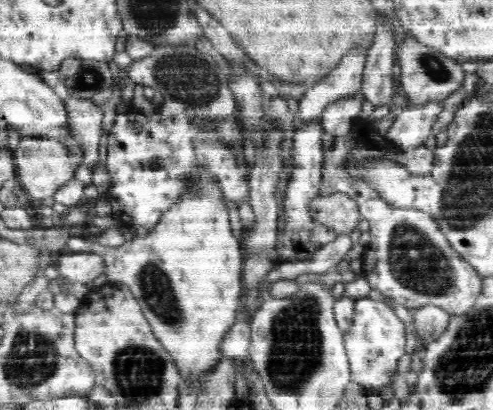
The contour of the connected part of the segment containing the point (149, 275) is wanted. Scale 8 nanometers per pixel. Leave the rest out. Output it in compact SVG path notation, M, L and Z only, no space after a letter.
M191 173L191 180L193 180L193 185L191 189L183 195L183 199L179 203L175 203L162 219L158 221L157 227L151 229L148 236L134 238L130 242L125 242L121 247L105 247L97 242L89 242L87 238L83 236L71 236L65 245L66 251L71 252L93 252L101 257L106 265L106 275L110 282L122 282L126 285L130 292L134 294L135 299L138 301L140 308L142 309L144 319L151 324L152 332L157 336L157 339L163 344L163 347L169 353L172 358L172 364L176 366L177 372L180 373L182 379L197 379L197 377L203 377L203 375L209 375L215 365L219 363L221 359L221 351L219 351L219 344L223 341L227 330L231 325L235 325L237 318L239 318L236 313L239 313L239 304L241 293L243 293L243 285L241 285L241 275L243 275L243 264L245 254L241 253L241 240L237 240L233 231L231 230L231 225L229 224L229 212L226 211L224 203L222 203L222 197L220 197L219 187L216 187L216 183L212 183L208 179L206 173Z

